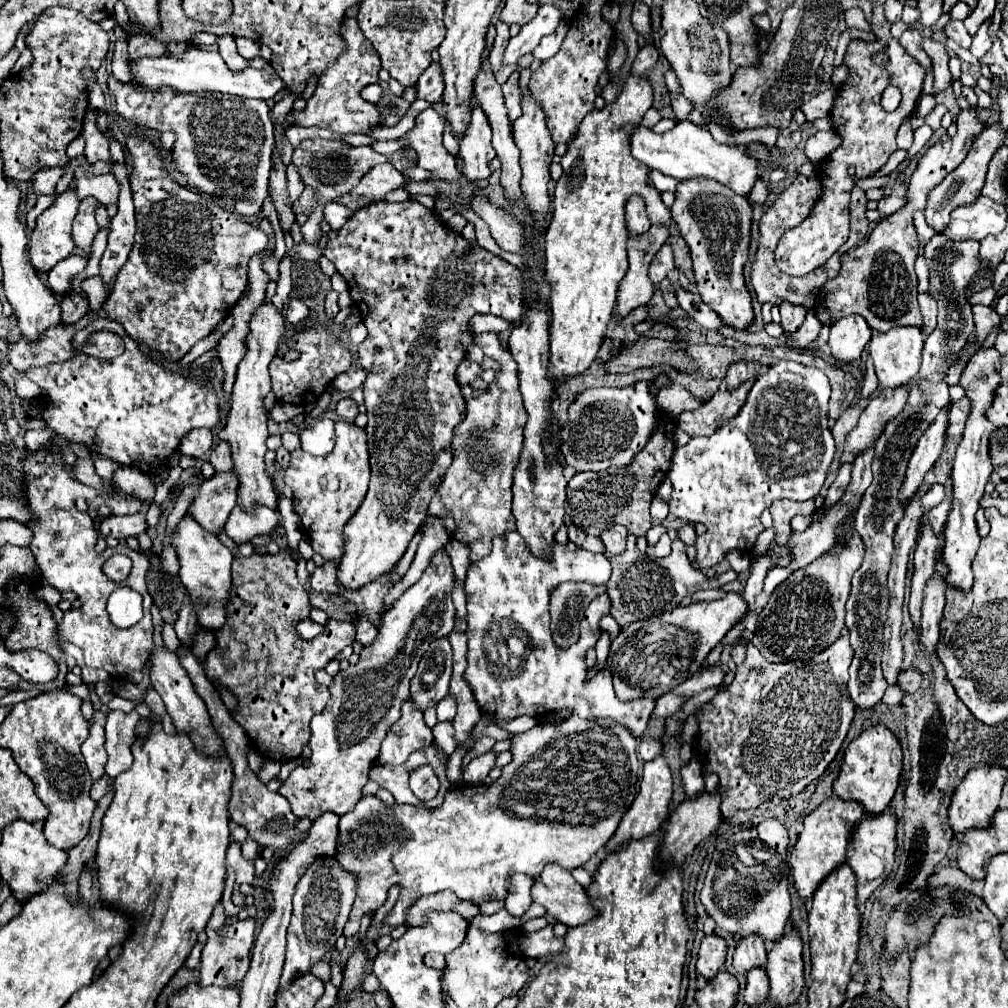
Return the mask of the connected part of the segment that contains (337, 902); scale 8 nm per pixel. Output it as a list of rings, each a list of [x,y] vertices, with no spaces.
[[[333,856],[315,858],[315,862],[299,880],[293,898],[293,918],[287,928],[287,958],[279,986],[287,986],[287,982],[291,982],[295,974],[309,972],[309,966],[321,960],[321,956],[335,946],[337,938],[343,936],[345,922],[349,918],[353,900],[357,896],[357,882],[359,876],[347,872]]]

